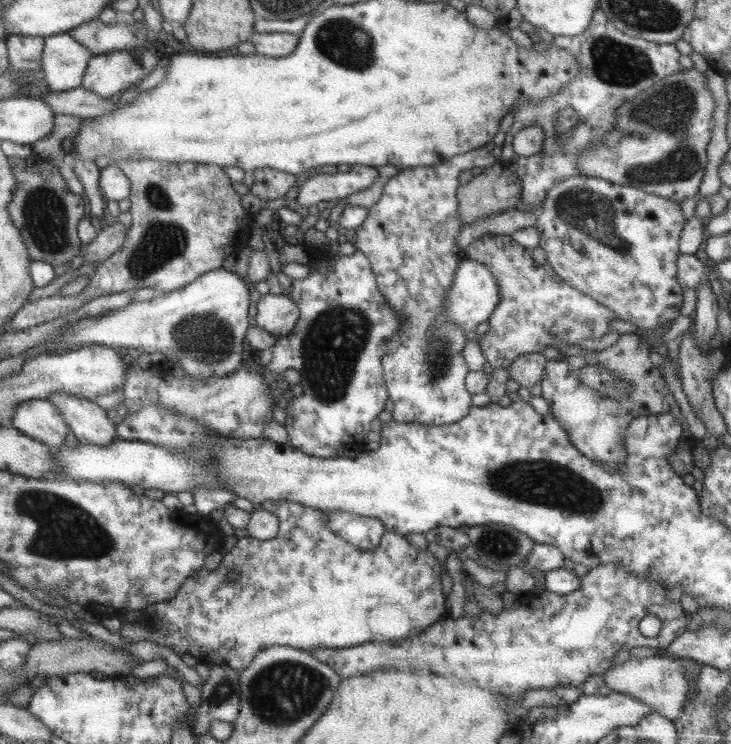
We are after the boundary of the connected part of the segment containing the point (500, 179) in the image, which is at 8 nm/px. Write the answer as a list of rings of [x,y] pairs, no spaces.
[[[498,162],[493,166],[486,167],[482,174],[474,177],[471,182],[466,182],[466,185],[461,185],[457,189],[459,218],[461,218],[465,226],[485,216],[506,212],[516,207],[516,204],[521,200],[521,194],[522,186],[520,181],[516,179],[512,171]]]

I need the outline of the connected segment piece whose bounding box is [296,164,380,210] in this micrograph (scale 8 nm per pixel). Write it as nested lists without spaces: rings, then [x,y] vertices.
[[[354,164],[351,168],[350,172],[336,174],[314,171],[300,186],[296,201],[306,210],[320,201],[344,199],[352,193],[370,188],[380,178],[376,167]]]

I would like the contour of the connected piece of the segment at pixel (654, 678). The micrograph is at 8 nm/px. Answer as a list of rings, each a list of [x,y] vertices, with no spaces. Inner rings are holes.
[[[660,655],[649,658],[630,658],[622,665],[616,665],[604,674],[604,684],[612,691],[627,694],[636,700],[650,705],[656,714],[676,721],[682,714],[688,691],[688,671],[682,661],[670,660]]]

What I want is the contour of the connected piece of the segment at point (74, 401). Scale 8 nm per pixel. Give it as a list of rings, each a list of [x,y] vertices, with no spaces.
[[[52,393],[47,399],[53,402],[54,406],[57,406],[68,428],[76,434],[80,443],[107,445],[118,437],[116,434],[117,425],[108,418],[107,410],[102,408],[95,400],[91,401],[68,393]]]

